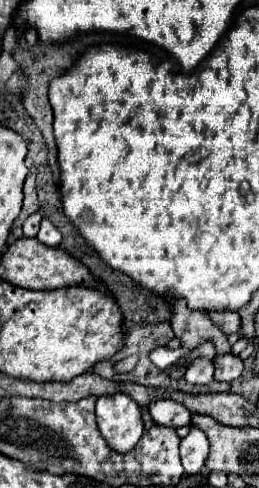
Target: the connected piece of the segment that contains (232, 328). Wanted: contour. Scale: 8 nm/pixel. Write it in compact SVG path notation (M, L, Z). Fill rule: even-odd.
M209 312L209 316L215 322L215 326L219 326L225 334L235 334L235 332L241 330L239 314L215 314L215 312Z

